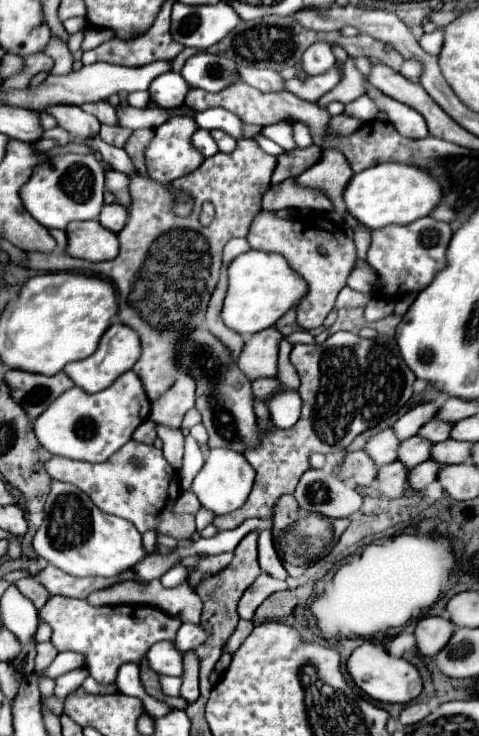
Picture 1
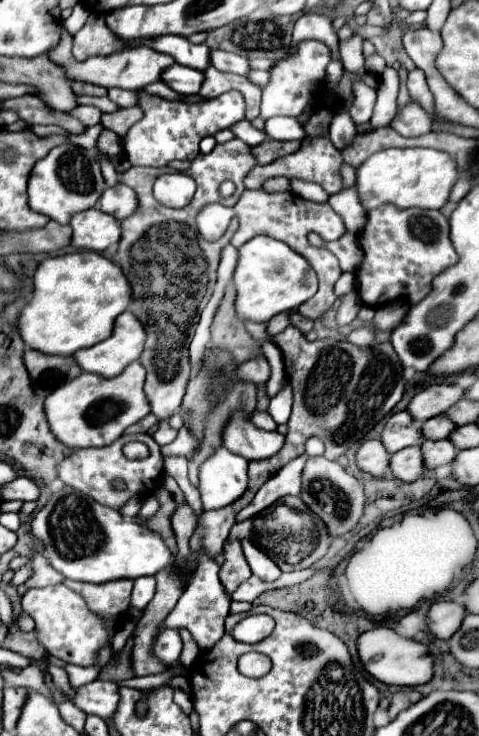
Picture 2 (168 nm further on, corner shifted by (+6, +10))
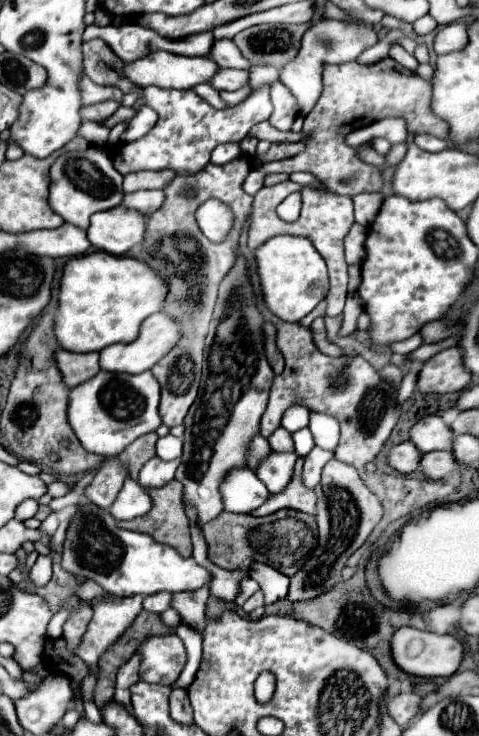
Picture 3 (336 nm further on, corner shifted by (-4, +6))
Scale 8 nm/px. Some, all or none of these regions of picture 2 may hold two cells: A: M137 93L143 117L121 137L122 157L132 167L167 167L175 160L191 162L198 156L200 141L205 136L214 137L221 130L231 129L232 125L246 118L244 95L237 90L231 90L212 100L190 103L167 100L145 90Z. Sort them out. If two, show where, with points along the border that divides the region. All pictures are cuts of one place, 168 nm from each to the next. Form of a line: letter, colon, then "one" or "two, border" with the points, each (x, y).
A: one

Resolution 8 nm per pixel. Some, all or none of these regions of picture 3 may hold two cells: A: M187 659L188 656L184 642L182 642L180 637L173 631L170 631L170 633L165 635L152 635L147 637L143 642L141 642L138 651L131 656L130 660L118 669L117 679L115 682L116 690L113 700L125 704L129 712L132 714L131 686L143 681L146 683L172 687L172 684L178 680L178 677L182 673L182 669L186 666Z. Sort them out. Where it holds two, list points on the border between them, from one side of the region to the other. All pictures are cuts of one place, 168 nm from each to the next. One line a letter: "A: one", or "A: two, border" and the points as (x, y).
A: two, border (138, 650), (140, 656), (138, 675), (141, 680)

